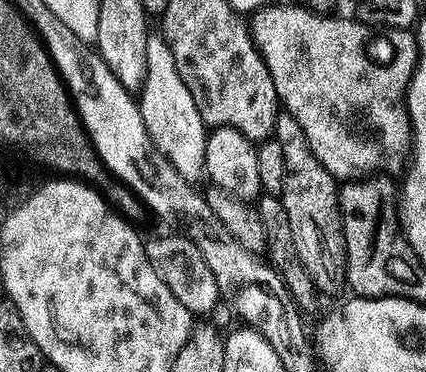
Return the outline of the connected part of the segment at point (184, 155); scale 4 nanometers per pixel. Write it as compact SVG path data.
M150 37L147 66L145 84L139 96L143 124L156 144L157 151L185 177L186 182L196 183L196 178L206 173L207 127L199 116L199 108L195 108L195 100L187 84L183 84L183 76L179 76L179 68L175 68L175 60L164 37Z

